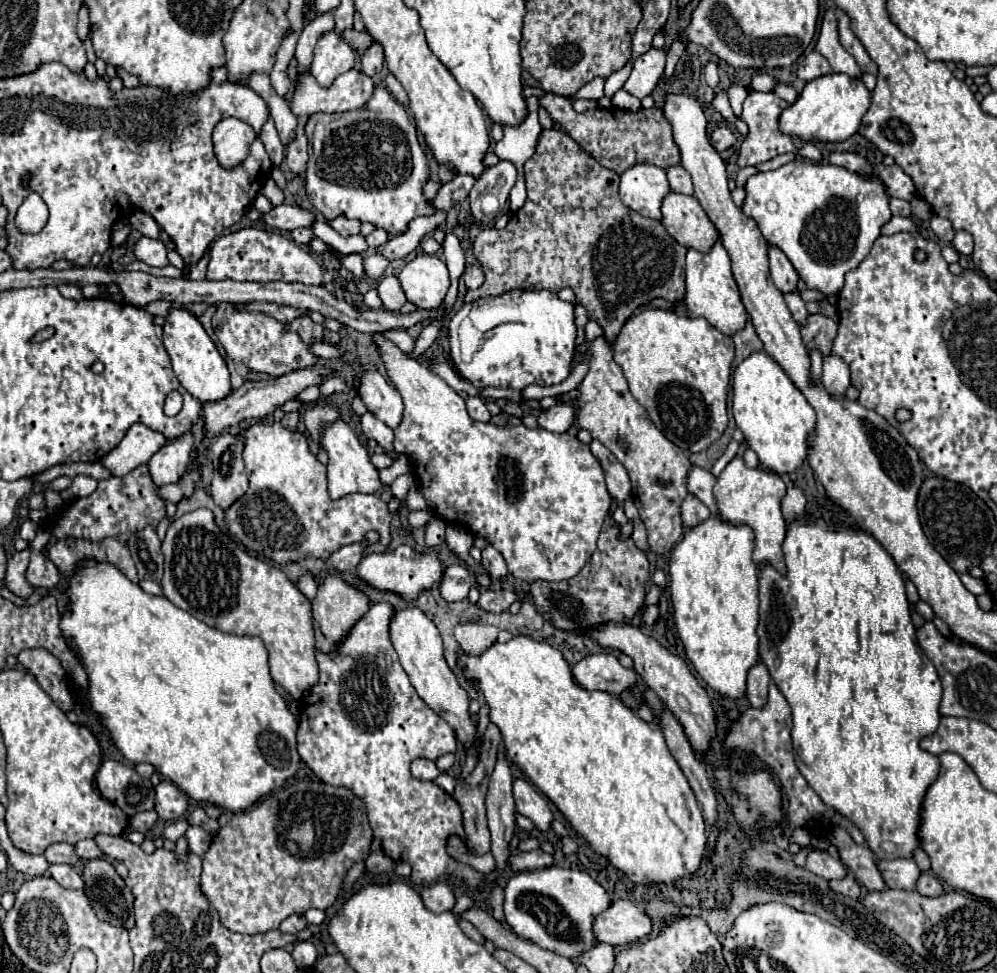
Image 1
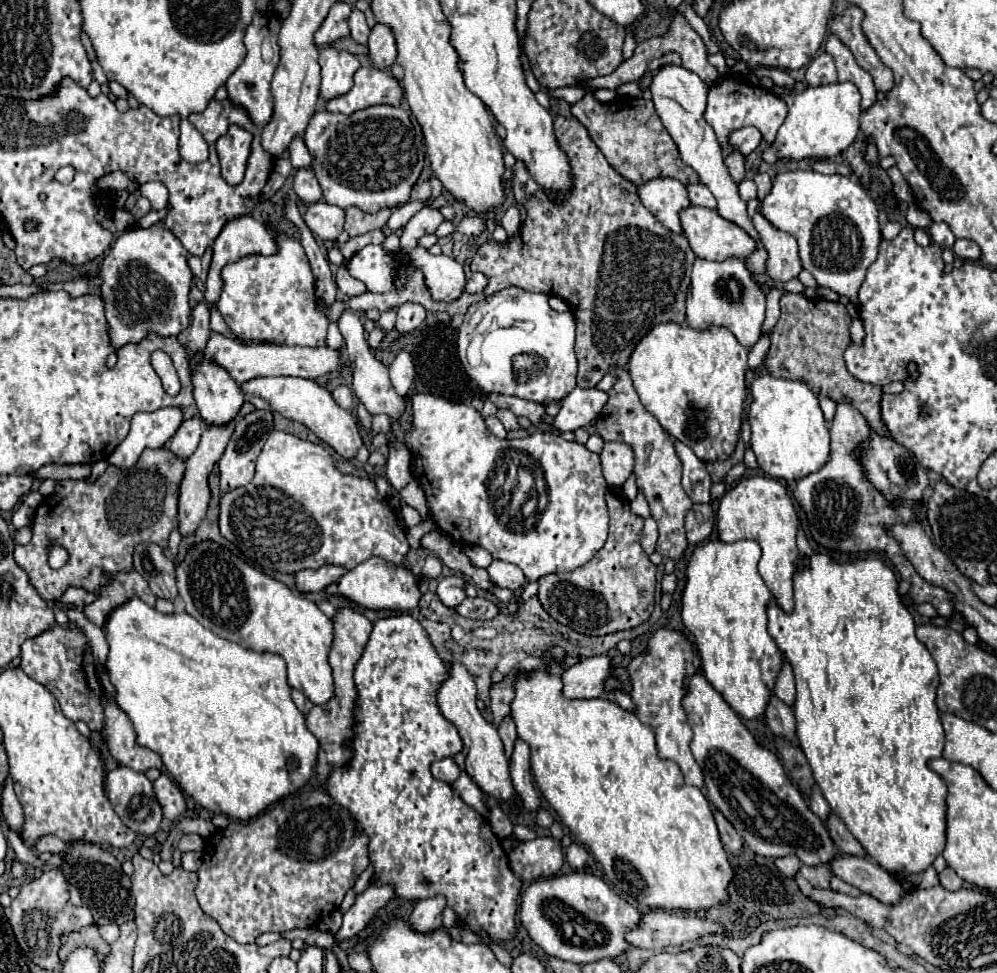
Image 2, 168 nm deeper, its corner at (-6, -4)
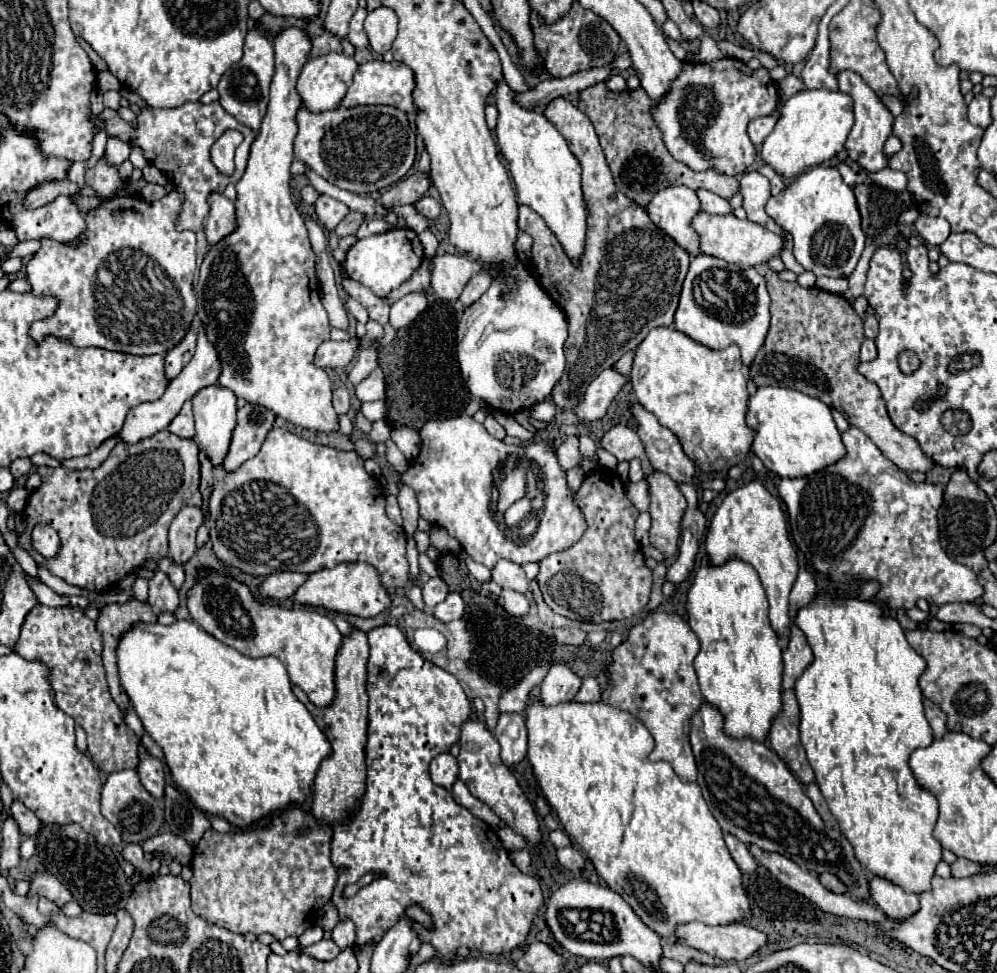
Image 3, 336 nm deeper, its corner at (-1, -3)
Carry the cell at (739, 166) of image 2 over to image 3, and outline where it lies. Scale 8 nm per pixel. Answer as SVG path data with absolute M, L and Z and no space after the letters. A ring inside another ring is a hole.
M597 83L579 93L577 107L591 119L597 131L597 137L601 141L601 147L611 167L617 189L623 191L637 205L645 207L655 191L671 187L671 185L685 185L689 189L707 189L721 195L723 199L731 199L739 191L737 177L719 173L715 169L693 171L685 163L679 163L673 159L673 155L667 151L661 139L659 127L653 121L653 115L651 115L653 101L649 101L649 95L643 89L637 89L633 93L631 91L613 93L605 87L605 83Z

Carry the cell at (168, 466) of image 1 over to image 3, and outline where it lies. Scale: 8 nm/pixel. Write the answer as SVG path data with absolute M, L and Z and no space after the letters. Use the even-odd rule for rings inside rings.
M187 401L181 409L181 413L171 421L169 431L175 433L181 439L193 439L195 437L195 425L193 425L193 413L191 413L191 401Z

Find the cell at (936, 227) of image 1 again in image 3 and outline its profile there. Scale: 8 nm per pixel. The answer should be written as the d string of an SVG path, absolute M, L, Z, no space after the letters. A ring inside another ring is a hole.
M921 215L915 223L915 229L929 247L939 247L949 237L949 223L943 217Z

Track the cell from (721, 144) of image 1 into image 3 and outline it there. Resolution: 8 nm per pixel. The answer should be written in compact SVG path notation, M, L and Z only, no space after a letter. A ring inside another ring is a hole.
M775 113L773 117L759 117L759 119L755 119L755 121L749 123L747 135L749 135L749 139L751 139L751 143L753 143L755 147L761 145L763 139L773 131L777 117L779 117L779 113Z

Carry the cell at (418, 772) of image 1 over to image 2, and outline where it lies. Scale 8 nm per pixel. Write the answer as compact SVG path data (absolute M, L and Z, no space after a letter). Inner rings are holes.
M442 758L432 764L432 776L442 782L452 784L460 776L460 768L456 766L456 762L452 758Z

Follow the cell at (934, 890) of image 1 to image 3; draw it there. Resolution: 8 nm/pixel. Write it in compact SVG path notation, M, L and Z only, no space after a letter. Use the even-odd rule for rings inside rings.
M957 859L953 865L951 865L951 877L955 879L963 879L963 877L971 877L975 873L981 871L981 865L973 863L973 861L965 861L965 859Z

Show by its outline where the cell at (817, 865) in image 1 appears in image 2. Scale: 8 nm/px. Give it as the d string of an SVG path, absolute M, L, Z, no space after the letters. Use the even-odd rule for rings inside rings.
M838 856L830 862L832 872L844 882L856 886L860 892L878 898L882 904L900 902L908 890L902 890L902 882L882 866L860 856Z

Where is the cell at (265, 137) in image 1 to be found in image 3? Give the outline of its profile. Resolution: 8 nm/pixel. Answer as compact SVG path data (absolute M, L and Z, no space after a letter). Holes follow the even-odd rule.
M253 25L245 35L245 49L243 49L241 61L229 67L217 85L221 107L229 115L233 115L237 121L251 127L257 133L261 119L265 117L271 77L273 77L273 45L267 39L267 31L261 29L259 25Z

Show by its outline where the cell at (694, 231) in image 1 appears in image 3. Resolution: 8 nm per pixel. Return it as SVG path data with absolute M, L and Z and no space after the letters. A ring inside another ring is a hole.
M699 211L693 221L691 221L693 229L699 235L699 247L705 255L713 255L719 257L727 263L735 263L739 267L757 267L761 263L767 263L771 257L779 255L783 241L781 237L777 237L775 233L767 231L765 227L751 223L751 221L741 221L737 219L733 213L729 215L709 215L705 211Z

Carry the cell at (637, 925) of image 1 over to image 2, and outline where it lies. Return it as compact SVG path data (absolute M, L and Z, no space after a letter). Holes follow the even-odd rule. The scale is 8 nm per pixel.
M650 910L642 916L640 926L626 934L626 940L636 948L658 950L664 946L682 946L708 934L730 936L730 932L714 920L698 916L680 916L676 912L664 910Z

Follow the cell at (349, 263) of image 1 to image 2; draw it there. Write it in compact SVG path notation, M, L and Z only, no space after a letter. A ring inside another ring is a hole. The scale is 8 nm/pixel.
M368 244L360 252L356 252L348 262L348 272L362 280L370 292L390 292L394 288L396 270L402 266L402 260L384 250L378 244Z

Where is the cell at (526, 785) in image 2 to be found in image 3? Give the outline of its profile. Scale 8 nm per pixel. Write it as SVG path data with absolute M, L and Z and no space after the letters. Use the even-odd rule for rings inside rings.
M499 715L495 737L501 745L501 759L507 767L517 765L527 755L527 727L523 715Z

